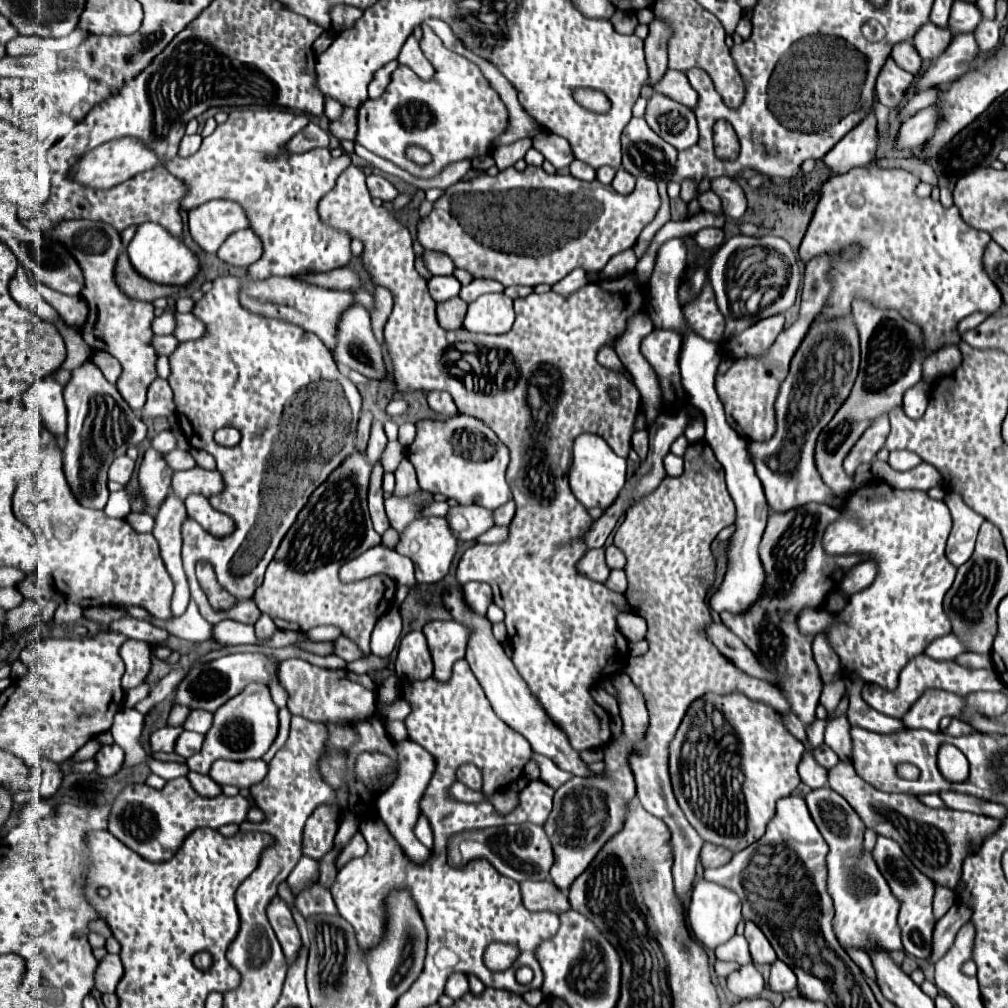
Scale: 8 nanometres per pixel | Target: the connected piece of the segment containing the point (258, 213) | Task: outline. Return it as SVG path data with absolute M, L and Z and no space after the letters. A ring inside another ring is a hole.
M232 110L228 120L204 138L194 156L164 160L166 170L188 186L188 194L182 200L184 210L192 210L214 198L228 198L242 204L250 228L264 242L262 258L246 272L250 276L270 278L330 272L346 266L354 256L350 250L352 238L326 224L318 214L318 202L336 186L340 172L351 164L349 155L332 158L328 148L304 154L286 150L290 138L308 122L306 114L290 110Z

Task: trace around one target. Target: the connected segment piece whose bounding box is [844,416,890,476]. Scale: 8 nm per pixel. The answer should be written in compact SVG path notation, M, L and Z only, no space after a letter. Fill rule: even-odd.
M880 416L878 420L874 420L874 424L862 434L862 438L858 440L858 444L850 450L850 454L844 460L844 470L848 476L854 476L856 468L862 462L872 462L876 452L884 446L884 440L890 432L890 424L886 416Z

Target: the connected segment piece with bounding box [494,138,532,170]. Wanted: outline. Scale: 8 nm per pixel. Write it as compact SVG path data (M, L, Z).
M522 138L522 140L514 142L514 144L508 144L508 146L500 146L500 148L496 148L496 150L494 150L496 166L498 166L500 170L514 166L516 160L524 158L524 154L528 152L530 146L532 146L532 140L530 140L530 138Z

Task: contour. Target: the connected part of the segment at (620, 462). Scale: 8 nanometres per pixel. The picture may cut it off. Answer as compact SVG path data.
M582 434L574 442L574 460L570 468L570 488L586 508L608 508L614 504L626 484L626 458L620 458L604 438Z

